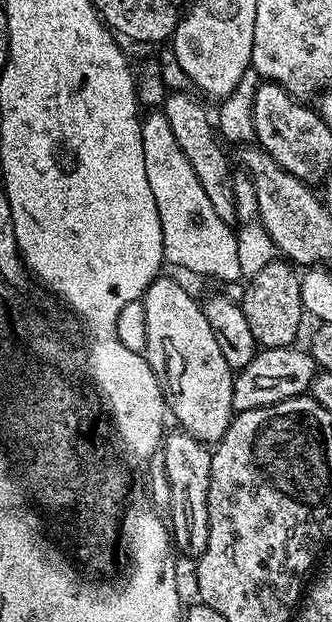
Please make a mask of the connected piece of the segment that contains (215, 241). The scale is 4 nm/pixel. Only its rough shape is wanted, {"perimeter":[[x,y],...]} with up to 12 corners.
{"perimeter":[[164,110],[141,120],[165,263],[242,278],[237,236],[207,201]]}

